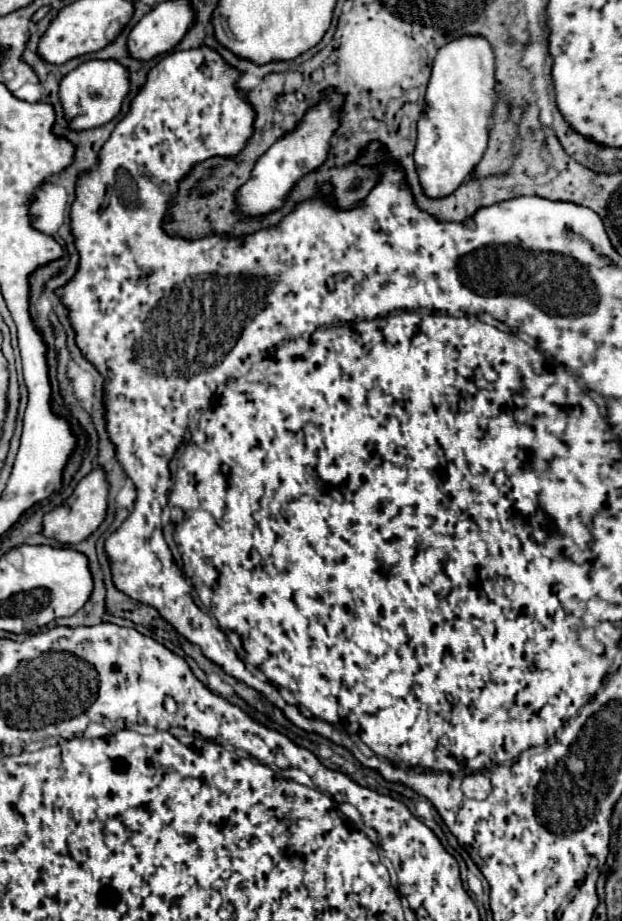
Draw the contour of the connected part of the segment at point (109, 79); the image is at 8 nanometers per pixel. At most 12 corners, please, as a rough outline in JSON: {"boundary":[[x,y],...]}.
{"boundary":[[85,61],[61,81],[77,131],[115,119],[129,93],[127,67]]}

